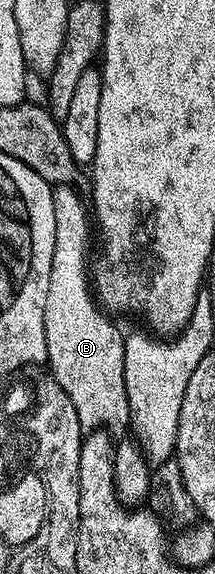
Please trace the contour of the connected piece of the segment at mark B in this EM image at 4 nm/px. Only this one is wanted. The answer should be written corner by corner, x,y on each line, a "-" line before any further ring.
55,185
54,207
56,208
56,248
52,252
52,272
48,280
48,300
44,300
44,336
46,337
46,362
50,375
68,392
68,400
72,400
72,408
76,408
76,416
80,420
83,431
104,430
114,436
122,436
127,433
130,424
130,409
128,408
128,392
124,392
124,334
113,326
111,319
107,317
101,306
96,304
96,299
92,293
92,278
88,273
88,258
86,262
86,244
92,238
92,218
88,213
87,203
78,194
73,185

